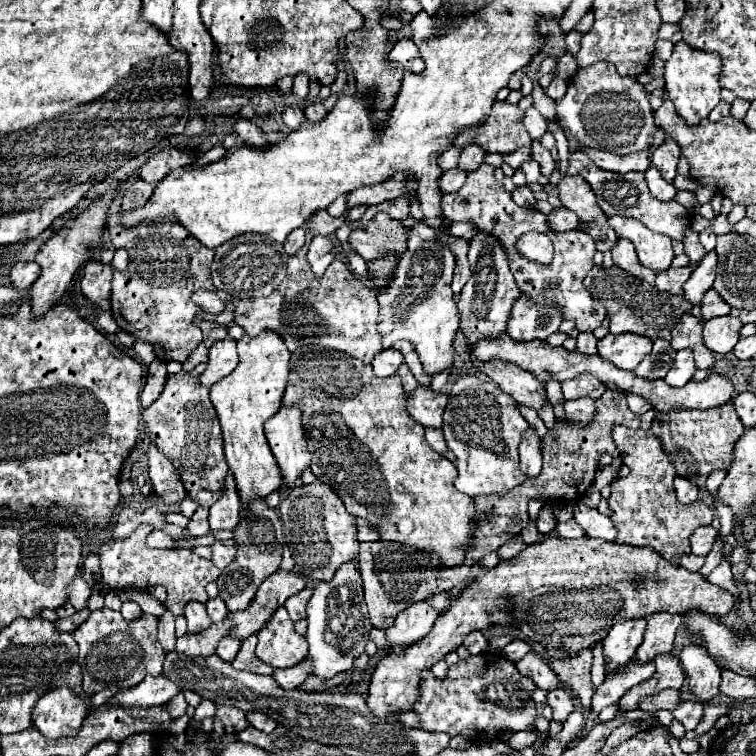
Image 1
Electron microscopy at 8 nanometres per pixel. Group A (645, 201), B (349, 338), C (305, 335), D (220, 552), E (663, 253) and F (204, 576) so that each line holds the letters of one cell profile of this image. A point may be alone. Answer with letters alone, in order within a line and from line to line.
A
B C
D
E
F

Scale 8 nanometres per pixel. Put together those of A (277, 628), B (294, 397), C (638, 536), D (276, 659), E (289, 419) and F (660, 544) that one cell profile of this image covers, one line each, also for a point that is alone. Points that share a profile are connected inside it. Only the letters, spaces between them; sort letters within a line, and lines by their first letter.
A D
B
C F
E

